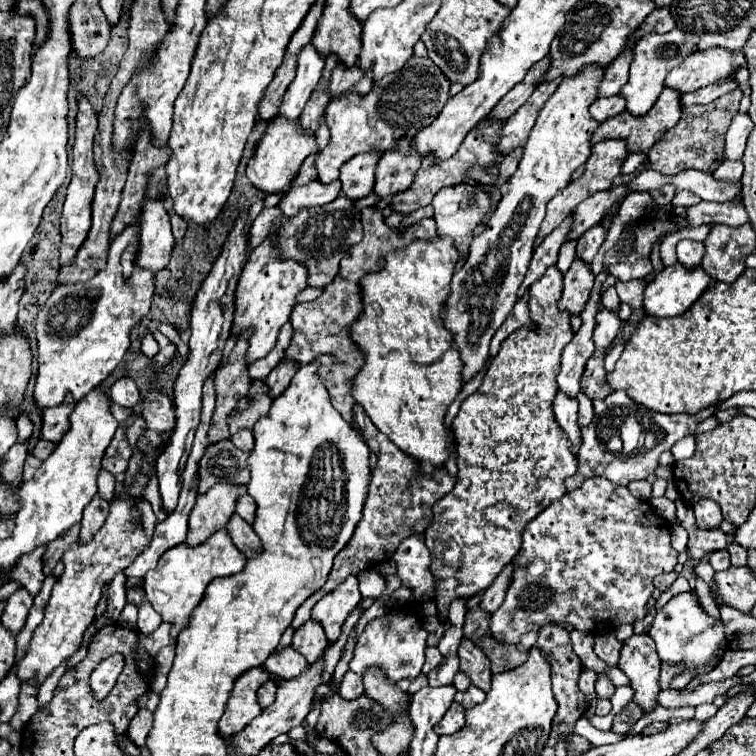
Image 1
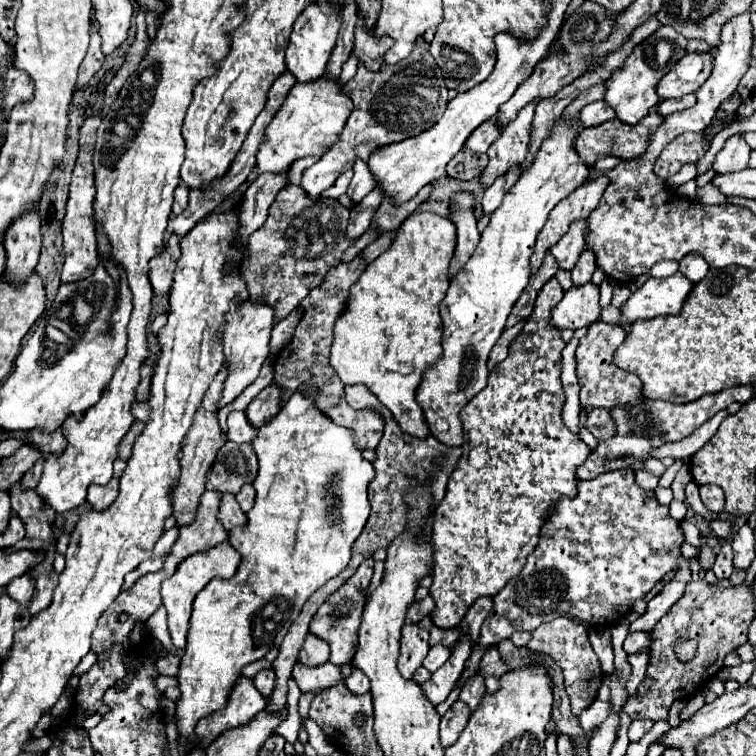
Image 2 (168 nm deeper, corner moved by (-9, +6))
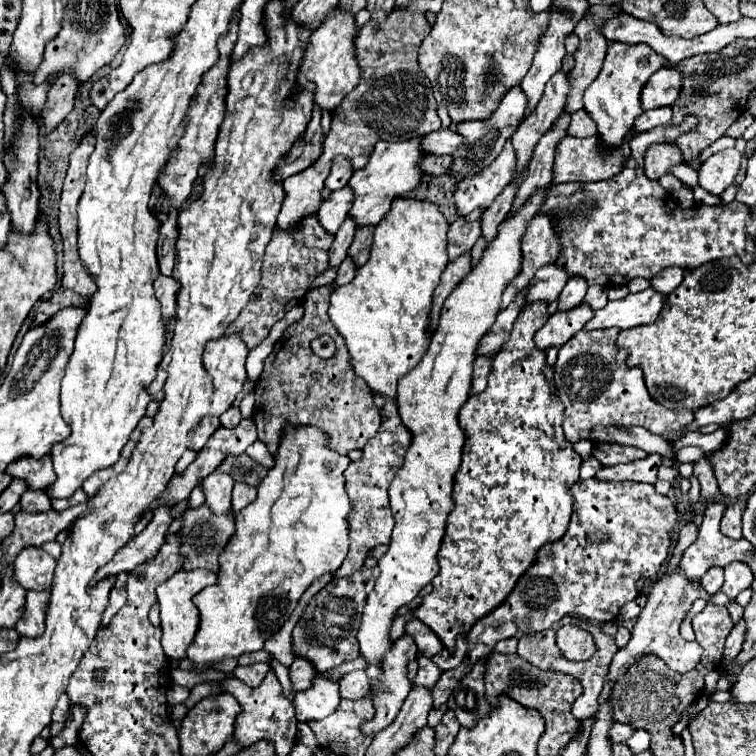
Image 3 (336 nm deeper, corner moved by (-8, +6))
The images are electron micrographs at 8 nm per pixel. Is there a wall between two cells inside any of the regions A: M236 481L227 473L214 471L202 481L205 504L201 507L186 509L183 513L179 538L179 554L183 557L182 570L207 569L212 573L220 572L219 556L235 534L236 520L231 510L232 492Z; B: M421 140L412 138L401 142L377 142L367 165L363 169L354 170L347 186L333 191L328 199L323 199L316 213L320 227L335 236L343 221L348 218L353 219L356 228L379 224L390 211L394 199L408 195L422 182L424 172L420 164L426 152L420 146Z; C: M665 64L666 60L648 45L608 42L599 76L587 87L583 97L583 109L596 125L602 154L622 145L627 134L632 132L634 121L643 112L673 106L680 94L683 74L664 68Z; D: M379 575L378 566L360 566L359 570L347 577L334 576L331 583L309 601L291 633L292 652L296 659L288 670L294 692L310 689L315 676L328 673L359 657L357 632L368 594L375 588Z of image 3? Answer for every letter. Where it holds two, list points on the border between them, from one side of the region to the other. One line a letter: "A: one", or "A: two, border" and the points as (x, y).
A: two, border (206, 503), (217, 514), (231, 512)
B: two, border (347, 186), (353, 198), (346, 213), (348, 217)
C: two, border (663, 68), (661, 67), (655, 71), (642, 87), (639, 100), (644, 111)
D: two, border (296, 658), (302, 656), (314, 669), (316, 675)

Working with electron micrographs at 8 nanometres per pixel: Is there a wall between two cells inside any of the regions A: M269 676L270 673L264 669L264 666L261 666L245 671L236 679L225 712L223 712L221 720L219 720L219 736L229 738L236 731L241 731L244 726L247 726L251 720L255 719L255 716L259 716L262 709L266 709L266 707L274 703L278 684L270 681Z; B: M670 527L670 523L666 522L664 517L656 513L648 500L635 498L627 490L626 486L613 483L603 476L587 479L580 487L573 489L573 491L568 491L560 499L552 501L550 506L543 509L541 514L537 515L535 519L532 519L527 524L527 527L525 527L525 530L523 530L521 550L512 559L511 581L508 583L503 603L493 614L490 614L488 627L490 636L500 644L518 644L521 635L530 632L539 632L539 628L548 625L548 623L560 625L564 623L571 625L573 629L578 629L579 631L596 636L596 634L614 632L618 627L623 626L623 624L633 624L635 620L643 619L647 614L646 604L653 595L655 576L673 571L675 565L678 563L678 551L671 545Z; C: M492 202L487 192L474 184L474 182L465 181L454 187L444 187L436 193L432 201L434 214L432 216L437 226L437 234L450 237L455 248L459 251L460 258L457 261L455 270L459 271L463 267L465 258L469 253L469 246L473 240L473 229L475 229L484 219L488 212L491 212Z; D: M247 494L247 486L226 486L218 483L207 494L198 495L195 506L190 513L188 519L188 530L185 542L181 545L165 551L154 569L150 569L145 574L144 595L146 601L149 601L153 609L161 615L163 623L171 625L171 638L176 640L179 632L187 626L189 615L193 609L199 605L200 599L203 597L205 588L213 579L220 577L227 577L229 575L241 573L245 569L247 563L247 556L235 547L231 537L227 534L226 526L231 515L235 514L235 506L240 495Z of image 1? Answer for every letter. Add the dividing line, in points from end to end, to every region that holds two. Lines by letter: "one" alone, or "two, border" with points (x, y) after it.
A: two, border (268, 680), (256, 691), (256, 699), (262, 708)
B: one
C: one
D: two, border (225, 529), (217, 530), (201, 544), (194, 546), (184, 544)

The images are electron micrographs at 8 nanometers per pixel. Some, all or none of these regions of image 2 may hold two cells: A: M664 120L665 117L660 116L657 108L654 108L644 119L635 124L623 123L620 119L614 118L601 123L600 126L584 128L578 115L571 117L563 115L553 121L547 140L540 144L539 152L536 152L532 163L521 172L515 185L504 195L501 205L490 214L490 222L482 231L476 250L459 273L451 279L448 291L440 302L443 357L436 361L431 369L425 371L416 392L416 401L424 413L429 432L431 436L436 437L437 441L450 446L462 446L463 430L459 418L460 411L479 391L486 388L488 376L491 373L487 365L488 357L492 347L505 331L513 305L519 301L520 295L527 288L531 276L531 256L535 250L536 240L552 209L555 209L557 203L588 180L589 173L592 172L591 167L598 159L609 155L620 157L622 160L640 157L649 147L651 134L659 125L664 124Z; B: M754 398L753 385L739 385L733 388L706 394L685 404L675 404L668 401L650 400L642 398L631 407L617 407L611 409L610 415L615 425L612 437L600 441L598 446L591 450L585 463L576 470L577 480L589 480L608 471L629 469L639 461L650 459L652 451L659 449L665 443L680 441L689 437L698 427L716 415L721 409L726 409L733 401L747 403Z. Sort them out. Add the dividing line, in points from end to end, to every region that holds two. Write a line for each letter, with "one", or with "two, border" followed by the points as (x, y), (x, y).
A: two, border (584, 128), (575, 138), (573, 145), (579, 156), (590, 168)
B: one

